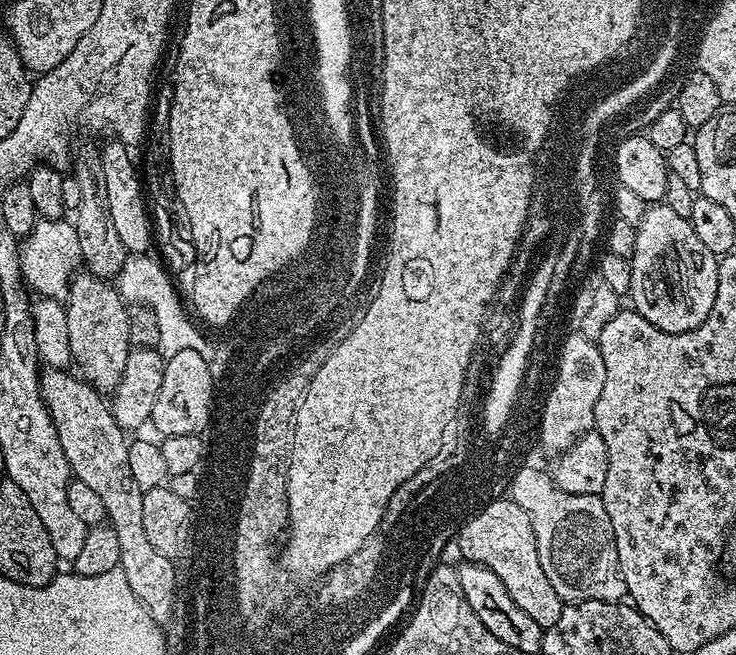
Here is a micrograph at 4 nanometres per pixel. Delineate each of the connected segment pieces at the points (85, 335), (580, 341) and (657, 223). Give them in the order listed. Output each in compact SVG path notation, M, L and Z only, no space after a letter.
M87 270L77 271L68 283L64 304L70 350L79 375L101 393L111 393L126 370L126 358L133 347L130 342L129 305L109 281L100 280Z
M579 334L565 335L559 348L556 381L553 384L556 400L548 402L547 415L544 418L544 440L551 449L564 448L564 445L573 443L577 432L587 434L593 431L594 406L598 406L598 394L602 394L604 383L606 366L602 362L599 343Z
M667 206L649 207L636 225L631 261L631 307L646 322L663 332L689 332L706 322L718 294L720 262L694 234L687 216L674 214Z

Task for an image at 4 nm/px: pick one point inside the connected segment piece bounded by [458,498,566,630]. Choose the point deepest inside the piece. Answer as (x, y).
(502, 539)

